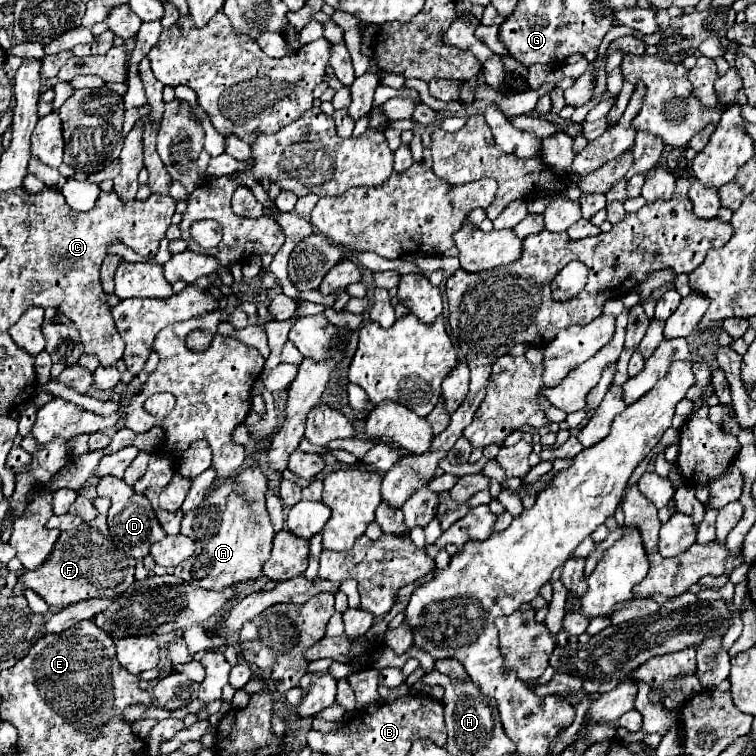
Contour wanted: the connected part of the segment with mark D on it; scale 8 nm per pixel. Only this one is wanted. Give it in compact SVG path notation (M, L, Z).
M103 476L97 484L97 496L101 498L109 498L111 500L111 508L107 514L107 524L109 524L109 534L113 538L113 542L125 550L125 554L133 556L135 560L141 560L143 556L149 554L149 544L161 540L165 536L165 532L161 530L155 512L149 504L149 500L141 494L137 494L131 486L127 486L121 478L115 476Z

